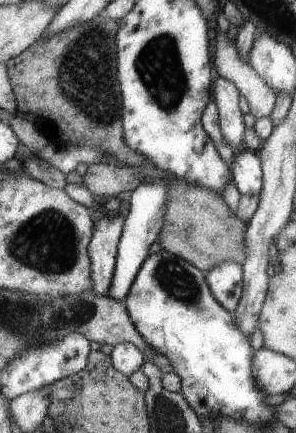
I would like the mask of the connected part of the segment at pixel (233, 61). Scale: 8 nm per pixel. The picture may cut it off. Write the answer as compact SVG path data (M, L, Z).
M226 32L215 33L213 58L219 75L232 81L242 97L246 97L249 113L256 119L268 118L273 112L278 93L243 60L235 41Z

